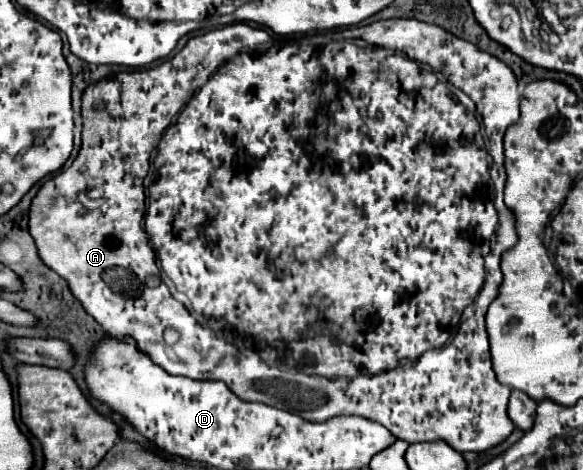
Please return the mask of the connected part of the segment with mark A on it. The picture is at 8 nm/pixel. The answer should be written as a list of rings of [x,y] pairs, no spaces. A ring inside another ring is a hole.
[[[391,18],[391,20],[373,22],[373,24],[367,24],[367,26],[347,28],[347,30],[345,30],[345,36],[347,36],[347,38],[361,38],[361,40],[373,44],[373,46],[357,46],[357,44],[351,44],[349,40],[341,40],[341,42],[333,42],[333,40],[331,40],[331,42],[327,42],[325,46],[313,46],[313,44],[303,44],[303,42],[291,42],[291,44],[283,44],[283,46],[271,46],[271,48],[265,50],[265,54],[263,54],[263,50],[253,50],[253,52],[239,54],[241,48],[253,48],[257,44],[270,40],[270,36],[267,34],[267,30],[251,28],[249,24],[236,22],[229,24],[229,26],[223,26],[223,28],[213,29],[207,32],[207,34],[197,36],[197,38],[191,38],[179,54],[175,54],[173,58],[165,60],[165,62],[159,64],[159,66],[151,66],[151,68],[143,68],[143,70],[133,70],[133,72],[119,72],[119,74],[115,74],[115,76],[109,76],[107,80],[101,80],[101,82],[97,82],[97,84],[87,86],[87,90],[83,92],[83,102],[81,102],[81,118],[83,118],[83,144],[81,144],[81,150],[79,150],[77,158],[73,160],[73,164],[71,164],[69,168],[61,170],[57,176],[53,176],[51,180],[43,182],[43,186],[39,188],[39,192],[37,192],[37,196],[33,198],[31,208],[29,208],[29,232],[31,232],[33,240],[35,240],[39,258],[45,262],[45,266],[49,266],[53,272],[57,272],[61,278],[67,280],[67,284],[69,284],[69,288],[71,288],[71,294],[81,302],[81,306],[85,308],[85,312],[87,312],[89,316],[93,316],[93,318],[101,324],[101,328],[103,328],[107,334],[121,334],[121,338],[123,338],[123,336],[135,338],[137,346],[141,346],[141,350],[145,350],[147,354],[151,354],[153,362],[157,362],[157,364],[159,364],[163,370],[167,370],[169,374],[183,374],[183,376],[189,376],[189,378],[211,378],[211,380],[221,380],[221,382],[225,382],[225,384],[229,386],[229,390],[231,390],[233,394],[237,394],[241,400],[263,402],[263,404],[269,404],[269,406],[275,406],[275,408],[283,408],[283,410],[289,410],[289,412],[295,412],[295,414],[303,414],[303,418],[309,420],[309,422],[325,422],[325,420],[329,420],[329,418],[333,418],[333,416],[357,414],[357,416],[363,416],[363,418],[369,418],[369,420],[375,420],[375,422],[383,424],[395,438],[405,440],[405,442],[409,442],[409,444],[413,444],[413,442],[435,442],[435,440],[443,440],[443,442],[447,442],[447,444],[449,444],[453,450],[457,450],[457,452],[483,452],[483,450],[487,450],[487,448],[497,446],[499,442],[503,442],[503,440],[513,432],[513,428],[515,428],[513,422],[511,422],[511,418],[507,416],[507,402],[509,402],[509,392],[511,392],[511,388],[505,386],[505,384],[499,384],[497,378],[495,378],[495,372],[493,372],[493,368],[491,368],[489,342],[487,342],[489,338],[487,338],[487,332],[485,332],[485,310],[477,308],[477,298],[479,298],[481,288],[483,288],[483,282],[485,282],[485,256],[489,254],[489,242],[491,242],[491,236],[493,236],[495,226],[497,226],[497,222],[499,222],[497,212],[501,214],[501,222],[499,222],[499,228],[497,228],[497,242],[493,242],[493,248],[511,248],[511,244],[515,244],[515,226],[513,226],[513,214],[511,214],[511,210],[503,204],[503,186],[505,186],[503,154],[501,154],[501,166],[493,166],[493,182],[491,182],[489,166],[493,164],[493,158],[489,156],[489,152],[487,152],[487,148],[485,148],[485,142],[483,142],[483,138],[481,138],[479,122],[475,120],[475,114],[473,114],[471,110],[467,110],[467,108],[459,102],[459,98],[457,98],[453,86],[457,86],[459,90],[463,90],[463,92],[475,102],[477,112],[485,118],[485,128],[487,128],[489,142],[503,142],[505,130],[507,130],[511,124],[515,124],[515,122],[519,120],[517,78],[515,78],[515,74],[511,72],[511,68],[509,68],[507,64],[503,64],[503,62],[497,60],[495,56],[491,56],[491,54],[479,50],[475,44],[465,42],[465,40],[461,40],[461,38],[449,34],[447,30],[443,30],[443,28],[437,26],[437,24],[425,24],[425,22],[409,20],[409,18],[407,18],[407,20]],[[425,64],[429,64],[431,68],[435,68],[435,70],[441,72],[441,74],[433,72],[433,70],[431,70],[429,66],[425,66]],[[501,98],[505,98],[505,100],[515,100],[515,102],[513,102],[513,104],[511,104],[511,102],[509,102],[509,104],[507,104],[507,102],[503,104],[503,102],[499,102]],[[177,112],[179,112],[177,120],[169,126],[173,116],[175,116]],[[159,140],[161,140],[161,148],[159,148],[159,154],[157,154],[157,160],[159,160],[159,162],[155,160],[155,172],[152,173],[149,171],[148,175],[145,177],[147,170],[149,170],[149,156],[151,156],[151,150],[157,146]],[[143,178],[145,178],[144,183],[151,183],[151,186],[149,186],[149,199],[146,199],[146,204],[149,203],[147,216],[145,216],[145,188],[143,188]],[[81,188],[93,188],[93,192],[97,192],[99,196],[107,196],[107,202],[105,202],[99,210],[87,212],[87,210],[81,208],[81,204],[77,202],[77,192],[79,192]],[[143,216],[145,216],[145,220],[147,220],[147,234],[149,234],[149,240],[155,244],[155,254],[157,254],[157,258],[159,258],[159,264],[161,264],[163,272],[175,282],[175,288],[177,288],[179,292],[183,292],[183,294],[191,300],[193,310],[201,316],[201,320],[203,320],[203,324],[205,324],[207,328],[211,328],[211,330],[225,330],[225,328],[229,328],[231,342],[227,342],[225,338],[219,338],[215,332],[209,332],[207,328],[203,328],[203,326],[185,310],[185,306],[173,298],[173,294],[169,292],[169,288],[167,288],[163,282],[159,282],[159,286],[149,286],[149,284],[147,284],[149,278],[159,276],[159,268],[157,268],[157,264],[155,264],[157,258],[155,258],[155,254],[153,254],[153,248],[151,248],[151,244],[149,244],[149,240],[147,240],[147,234],[145,234],[145,230],[143,230]],[[165,328],[175,328],[177,340],[171,342],[171,340],[161,338],[161,334],[165,334]]]

